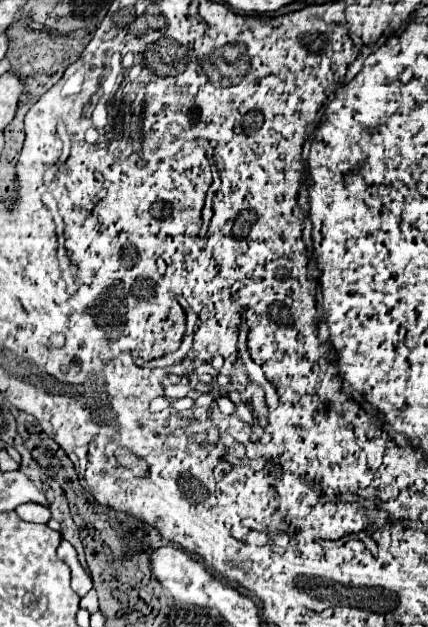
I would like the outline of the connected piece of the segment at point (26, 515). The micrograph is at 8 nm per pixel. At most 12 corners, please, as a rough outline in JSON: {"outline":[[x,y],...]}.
{"outline":[[36,503],[18,505],[16,513],[22,521],[50,521],[50,509]]}

